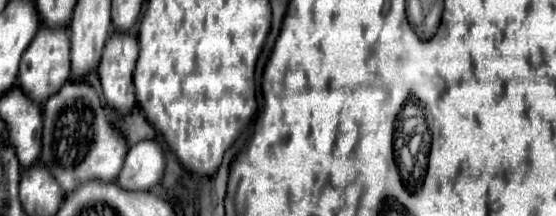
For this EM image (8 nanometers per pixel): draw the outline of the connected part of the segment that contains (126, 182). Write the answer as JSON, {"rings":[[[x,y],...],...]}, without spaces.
{"rings":[[[139,141],[129,147],[117,183],[129,191],[149,191],[165,175],[165,155],[157,141]]]}

